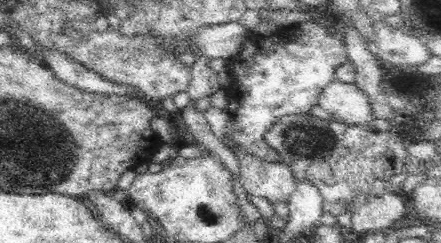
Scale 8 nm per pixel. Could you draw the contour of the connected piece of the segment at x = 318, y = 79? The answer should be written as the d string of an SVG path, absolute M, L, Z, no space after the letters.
M310 20L268 37L262 36L257 31L243 44L240 54L229 59L227 71L230 80L233 80L235 92L228 96L226 110L229 116L228 132L225 136L243 145L243 148L251 151L259 159L265 159L271 163L280 162L279 155L264 141L263 135L278 118L310 113L311 108L318 104L321 91L331 81L335 81L337 68L345 60L347 60L345 43L343 43L343 32L339 23L328 28L317 21Z

